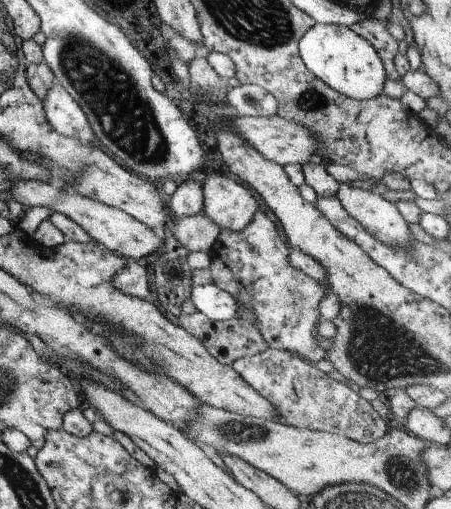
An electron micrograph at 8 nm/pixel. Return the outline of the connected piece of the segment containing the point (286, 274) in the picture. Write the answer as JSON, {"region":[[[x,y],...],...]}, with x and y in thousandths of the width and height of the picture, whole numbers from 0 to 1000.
{"region":[[[576,415],[563,418],[563,426],[537,454],[486,454],[475,481],[466,493],[466,519],[457,528],[435,528],[424,532],[426,562],[452,562],[472,558],[521,583],[523,597],[548,599],[559,607],[568,623],[565,642],[592,678],[592,684],[652,690],[665,701],[674,701],[687,711],[718,705],[714,682],[696,678],[694,648],[710,629],[705,619],[705,595],[723,578],[725,568],[716,556],[701,554],[683,546],[670,532],[656,532],[639,521],[639,485],[634,477],[616,466],[612,442]]]}

